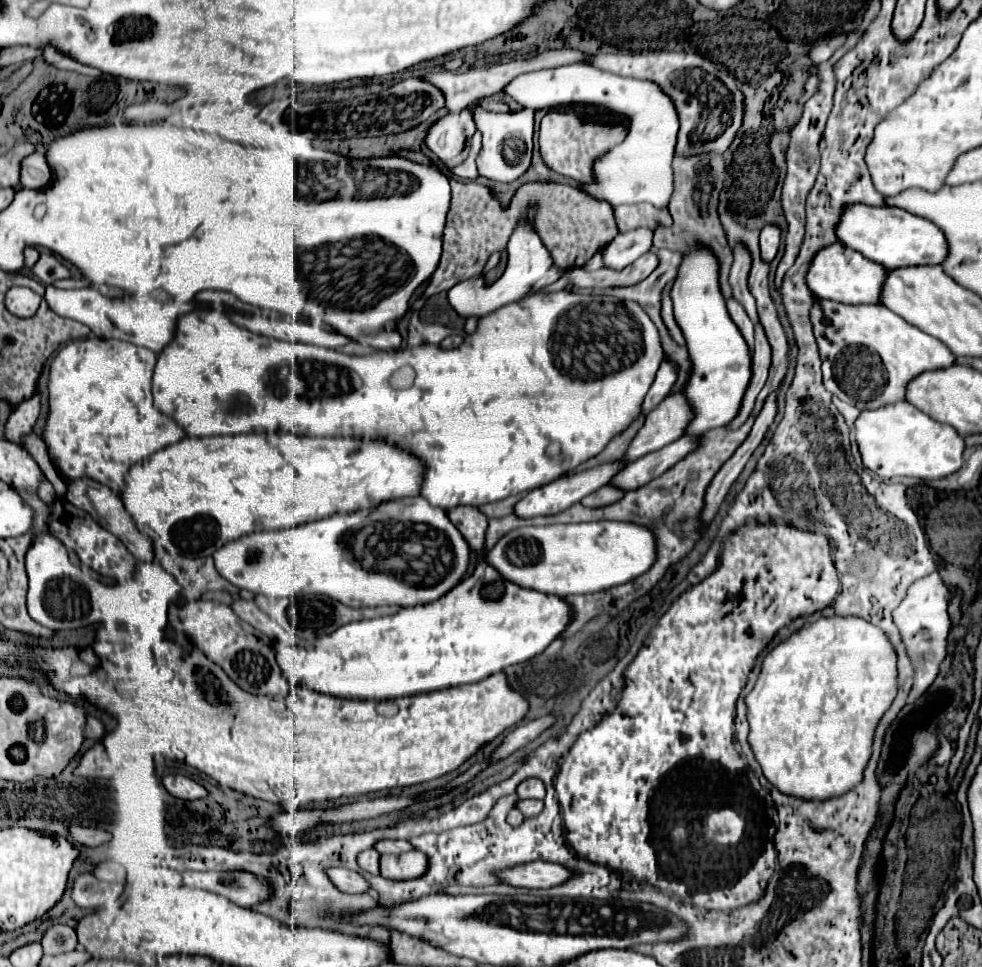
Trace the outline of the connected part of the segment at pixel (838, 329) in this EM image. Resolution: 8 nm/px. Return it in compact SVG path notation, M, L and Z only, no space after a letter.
M815 299L809 319L823 361L825 389L859 409L875 409L897 399L903 401L905 383L913 375L955 363L955 355L939 339L925 335L881 305L845 305Z

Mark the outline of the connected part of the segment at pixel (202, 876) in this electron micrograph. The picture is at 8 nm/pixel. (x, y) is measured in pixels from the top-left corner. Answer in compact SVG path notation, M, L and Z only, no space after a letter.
M183 871L183 885L205 889L217 893L241 907L255 905L269 897L269 885L245 871L225 871L225 873L199 873L199 871Z

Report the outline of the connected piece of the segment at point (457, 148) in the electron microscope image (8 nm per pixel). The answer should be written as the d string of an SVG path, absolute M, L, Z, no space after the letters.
M463 109L437 119L425 135L425 145L445 163L445 167L451 169L467 159L469 139L473 133L475 123L471 109Z

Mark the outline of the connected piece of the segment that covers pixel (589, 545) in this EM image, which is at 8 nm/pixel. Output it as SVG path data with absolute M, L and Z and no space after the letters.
M599 521L599 523L571 523L571 525L547 525L547 527L519 527L503 535L493 549L485 555L487 563L499 571L499 575L519 587L533 589L547 595L567 597L579 593L603 591L627 579L635 579L649 571L655 559L655 539L647 527L637 527L635 523L615 523L615 521Z

